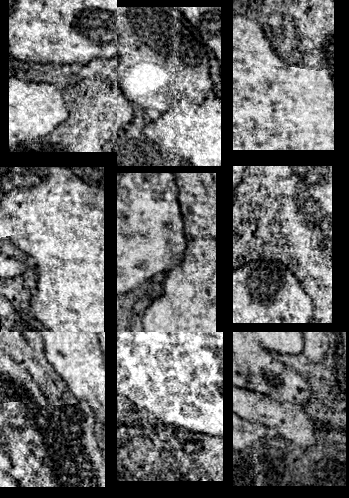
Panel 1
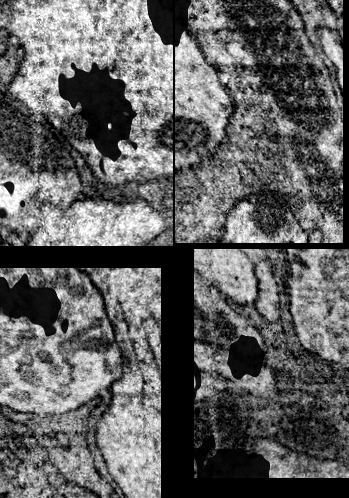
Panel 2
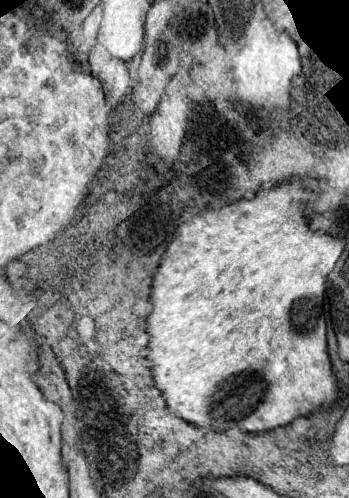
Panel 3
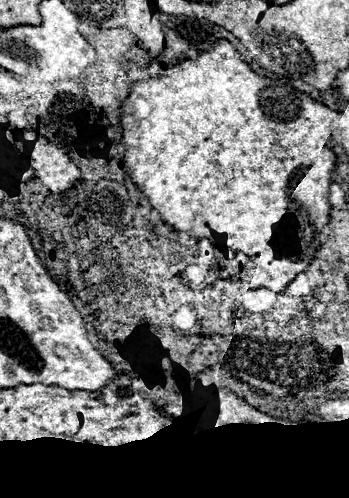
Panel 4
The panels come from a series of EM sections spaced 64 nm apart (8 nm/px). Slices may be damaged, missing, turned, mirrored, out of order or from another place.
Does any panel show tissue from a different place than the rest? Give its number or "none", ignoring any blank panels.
none

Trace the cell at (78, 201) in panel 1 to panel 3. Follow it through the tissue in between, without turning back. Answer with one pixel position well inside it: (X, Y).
(246, 281)

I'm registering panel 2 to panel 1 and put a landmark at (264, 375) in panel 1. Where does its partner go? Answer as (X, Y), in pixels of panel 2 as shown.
(219, 325)

